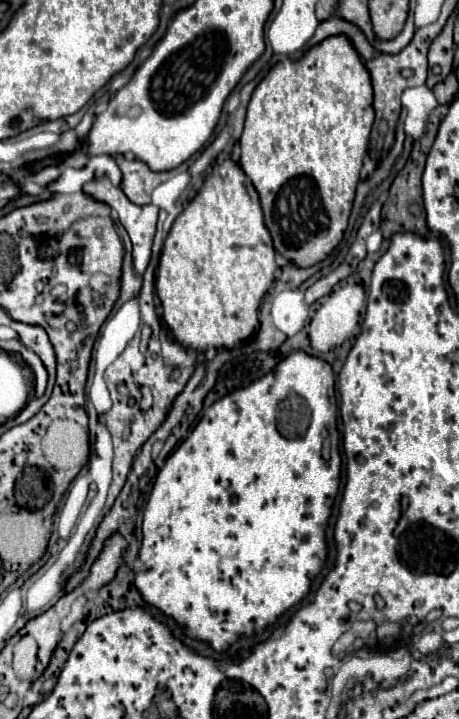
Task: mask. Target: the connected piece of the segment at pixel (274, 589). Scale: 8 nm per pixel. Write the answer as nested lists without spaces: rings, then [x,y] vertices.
[[[295,349],[285,355],[277,367],[255,379],[243,389],[237,389],[217,403],[213,403],[191,435],[167,457],[165,465],[157,473],[153,483],[153,491],[149,495],[145,513],[143,513],[143,545],[139,551],[139,559],[145,563],[145,571],[135,577],[135,585],[141,591],[143,599],[149,605],[155,605],[165,615],[171,615],[177,623],[185,625],[187,635],[195,639],[205,639],[215,651],[227,649],[239,635],[261,633],[269,623],[273,623],[281,613],[289,607],[297,605],[311,587],[313,577],[321,571],[327,559],[325,545],[325,527],[331,515],[333,501],[337,497],[341,479],[341,457],[339,457],[339,431],[337,431],[337,399],[335,399],[335,375],[327,361],[307,355],[303,349]]]

